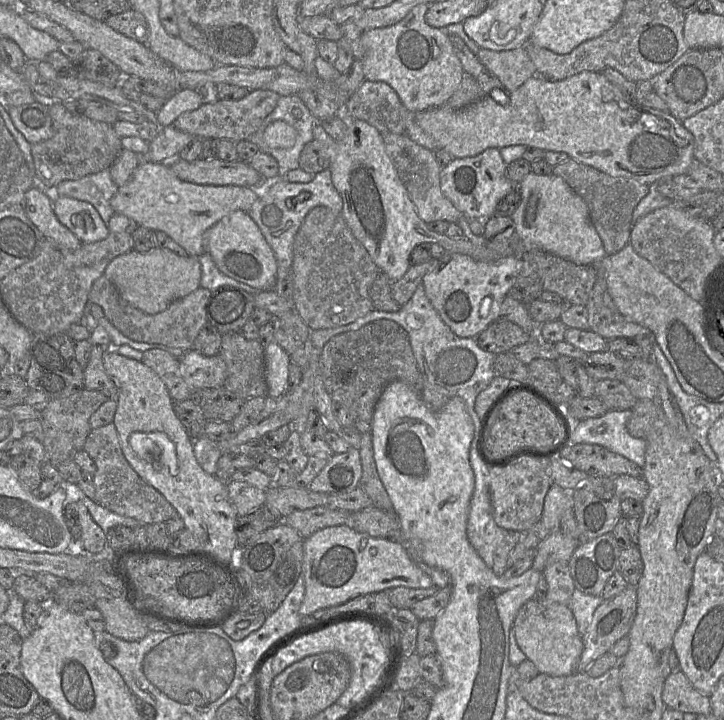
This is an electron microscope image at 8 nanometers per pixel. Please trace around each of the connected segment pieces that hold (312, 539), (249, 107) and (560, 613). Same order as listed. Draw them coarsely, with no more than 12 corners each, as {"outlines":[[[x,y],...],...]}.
{"outlines":[[[345,524],[304,538],[300,616],[433,586],[401,540]],[[254,89],[182,113],[197,138],[248,140],[280,96]],[[533,598],[513,627],[539,673],[577,672],[583,638],[567,605]]]}

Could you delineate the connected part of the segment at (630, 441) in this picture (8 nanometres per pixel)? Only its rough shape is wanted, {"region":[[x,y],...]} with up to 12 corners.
{"region":[[631,410],[575,422],[569,445],[597,444],[642,468],[646,440],[628,433]]}

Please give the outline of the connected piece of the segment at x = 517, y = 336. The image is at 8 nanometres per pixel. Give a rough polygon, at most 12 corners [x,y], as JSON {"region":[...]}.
{"region":[[498,318],[474,339],[498,355],[535,335]]}

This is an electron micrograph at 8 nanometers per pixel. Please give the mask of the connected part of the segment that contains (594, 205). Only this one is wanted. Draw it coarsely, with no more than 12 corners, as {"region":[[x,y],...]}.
{"region":[[572,158],[552,169],[586,203],[606,255],[649,192]]}

